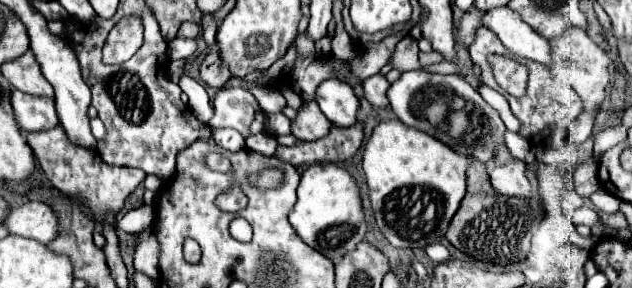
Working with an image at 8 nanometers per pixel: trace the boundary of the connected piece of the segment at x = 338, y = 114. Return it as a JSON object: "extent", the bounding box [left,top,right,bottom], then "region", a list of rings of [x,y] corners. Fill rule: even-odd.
{"extent":[317,78,359,126],"region":[[[337,78],[323,80],[317,88],[317,104],[333,126],[353,126],[357,122],[359,98],[353,88]]]}

